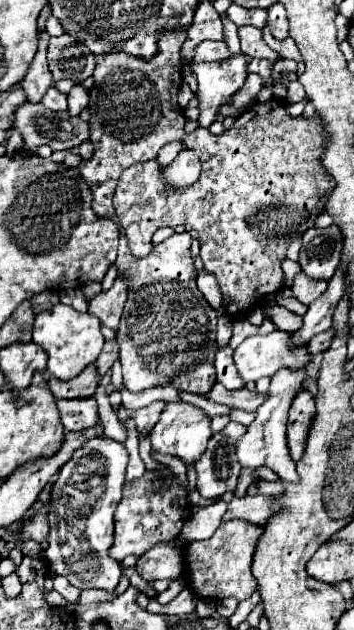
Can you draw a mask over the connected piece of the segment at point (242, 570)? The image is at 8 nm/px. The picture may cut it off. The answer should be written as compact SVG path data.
M235 519L223 523L213 533L211 539L187 543L183 553L183 573L189 581L189 587L199 597L213 599L213 601L223 601L227 597L235 597L237 601L243 601L251 597L251 593L257 589L257 581L251 575L251 557L261 533L263 527Z

